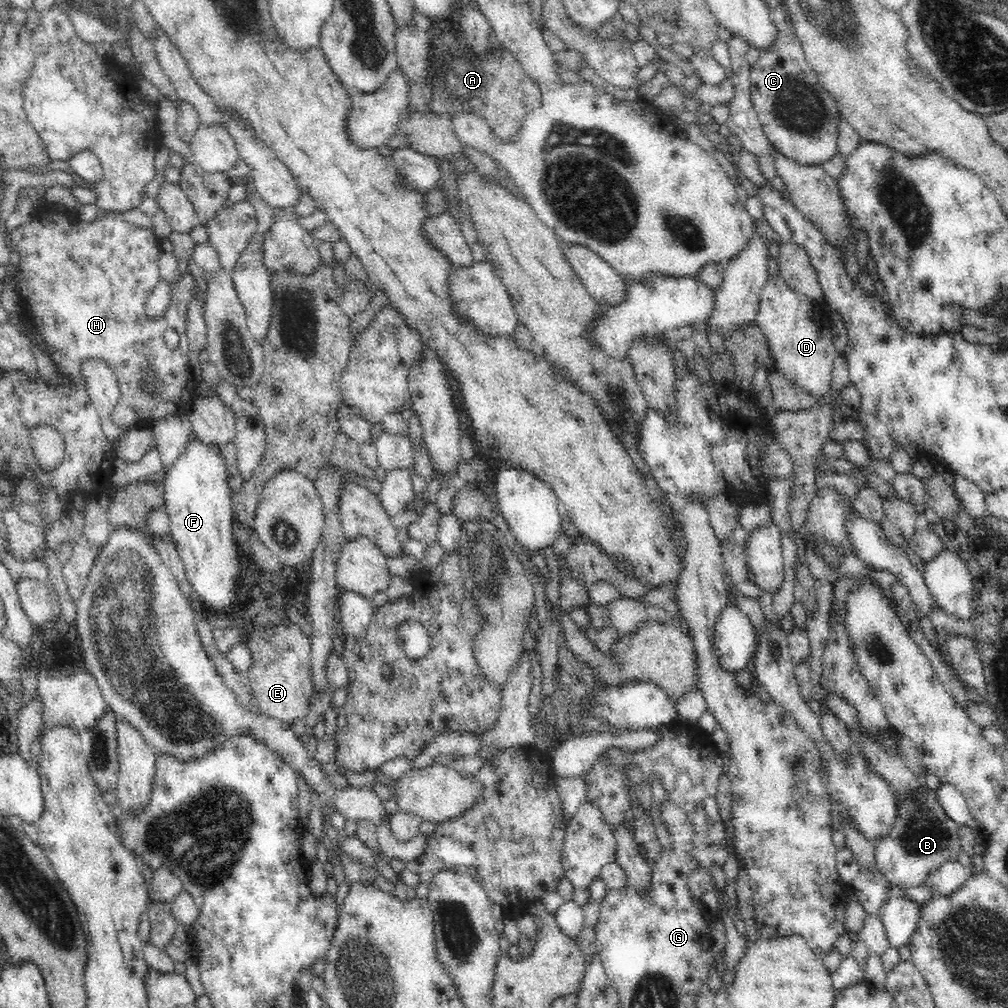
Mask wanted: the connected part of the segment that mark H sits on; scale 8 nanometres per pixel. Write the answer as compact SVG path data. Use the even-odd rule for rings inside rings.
M48 208L42 210L38 218L17 226L8 236L20 257L15 275L19 294L28 302L30 320L47 344L51 361L62 364L58 368L64 378L85 380L81 364L88 359L104 361L118 381L120 396L110 418L121 430L131 428L141 418L155 422L165 416L188 412L198 395L197 379L188 364L188 305L191 300L200 298L202 292L196 290L196 278L187 272L177 283L171 284L172 302L166 314L156 320L144 315L146 301L161 281L161 239L153 229L132 225L114 211L100 212L93 222L85 220L70 224L66 214ZM166 330L178 333L179 343L174 349L168 348L164 341Z

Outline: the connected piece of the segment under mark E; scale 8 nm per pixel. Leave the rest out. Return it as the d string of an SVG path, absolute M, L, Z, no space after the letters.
M295 619L292 621L294 621L294 626L290 627L252 629L244 641L250 647L253 656L252 666L246 673L246 684L252 692L256 710L268 718L282 721L286 726L291 725L298 718L305 718L315 692L310 660L311 639L300 629Z

